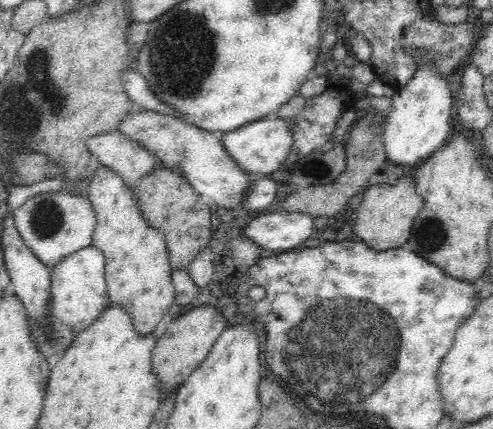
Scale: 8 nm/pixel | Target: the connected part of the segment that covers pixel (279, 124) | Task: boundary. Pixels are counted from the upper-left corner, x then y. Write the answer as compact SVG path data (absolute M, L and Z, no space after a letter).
M277 116L265 117L255 120L255 122L242 126L237 130L226 132L221 135L224 149L237 162L237 165L245 172L253 176L261 174L269 176L274 170L280 168L293 146L294 137L288 119L282 119Z

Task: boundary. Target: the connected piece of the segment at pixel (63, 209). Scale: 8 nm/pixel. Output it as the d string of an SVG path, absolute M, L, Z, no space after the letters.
M64 188L58 192L42 192L12 209L14 224L29 250L50 269L70 254L90 246L96 224L96 211L88 194L72 194Z

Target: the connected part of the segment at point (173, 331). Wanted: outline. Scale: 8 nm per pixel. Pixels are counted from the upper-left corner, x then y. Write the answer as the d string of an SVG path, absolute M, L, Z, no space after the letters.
M200 304L186 313L176 314L162 326L154 348L151 350L152 372L161 382L162 398L166 390L181 385L192 370L198 368L200 362L206 358L216 338L226 328L228 322L219 306Z

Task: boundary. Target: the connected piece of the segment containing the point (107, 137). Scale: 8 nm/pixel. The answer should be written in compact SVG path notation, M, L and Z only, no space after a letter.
M118 128L113 132L98 133L90 137L88 150L96 155L102 166L120 174L132 190L137 189L138 182L158 163L150 151L140 143L124 137Z

